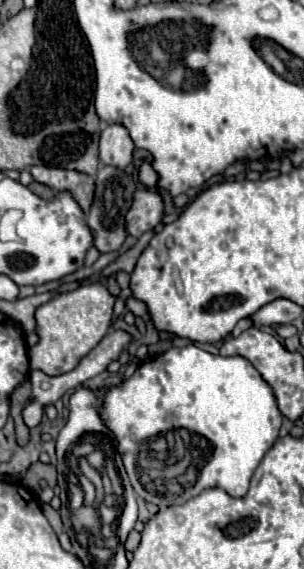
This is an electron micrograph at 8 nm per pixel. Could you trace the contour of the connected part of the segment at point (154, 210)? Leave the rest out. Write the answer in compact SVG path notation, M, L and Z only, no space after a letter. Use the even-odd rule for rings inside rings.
M136 190L132 206L126 212L126 232L140 238L144 232L158 226L162 220L162 196L152 190Z

